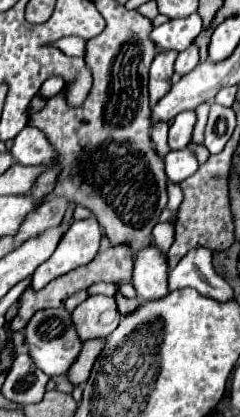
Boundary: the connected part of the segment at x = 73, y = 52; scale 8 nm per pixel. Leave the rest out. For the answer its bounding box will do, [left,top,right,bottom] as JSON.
[55,36,85,56]

